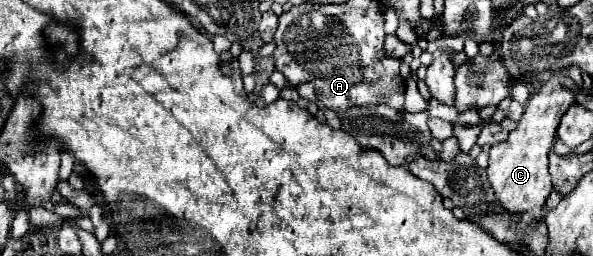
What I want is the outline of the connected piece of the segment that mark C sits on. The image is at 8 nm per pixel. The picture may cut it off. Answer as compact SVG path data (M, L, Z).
M548 79L540 83L540 89L530 97L518 127L508 133L504 143L490 147L488 179L496 191L496 199L504 209L512 213L532 211L542 217L542 205L552 191L552 179L548 173L548 153L556 141L556 127L564 111L574 103L576 91L562 87L560 79Z

